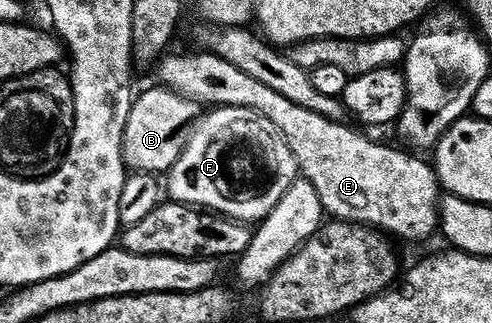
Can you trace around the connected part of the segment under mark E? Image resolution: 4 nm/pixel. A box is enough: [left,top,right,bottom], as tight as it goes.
[161,52,440,241]

